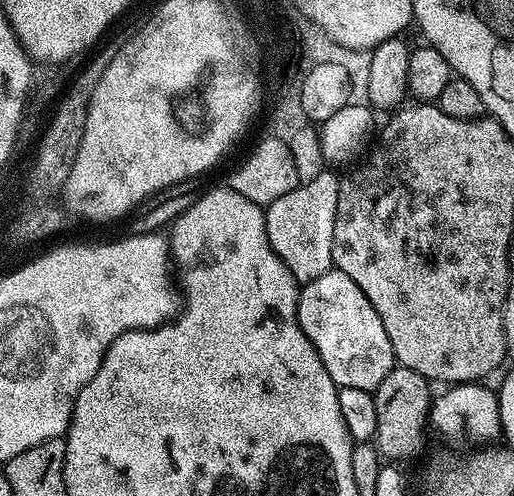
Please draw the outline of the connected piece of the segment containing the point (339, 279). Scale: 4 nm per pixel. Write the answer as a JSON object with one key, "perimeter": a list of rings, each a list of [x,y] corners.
{"perimeter":[[[330,269],[299,289],[298,323],[337,386],[373,392],[396,365],[392,340],[388,340],[388,332],[384,332],[376,308],[372,308],[368,296],[360,292],[360,284],[342,270]]]}

